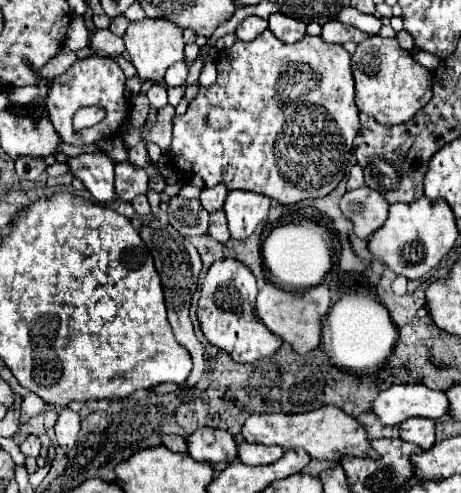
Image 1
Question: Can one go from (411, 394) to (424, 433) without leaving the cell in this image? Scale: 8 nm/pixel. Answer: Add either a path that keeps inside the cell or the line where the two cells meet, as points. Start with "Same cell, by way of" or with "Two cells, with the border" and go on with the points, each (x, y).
Two cells, with the border (399, 426), (401, 423), (403, 423), (403, 421), (409, 420), (413, 417), (432, 419), (434, 422), (436, 422)

